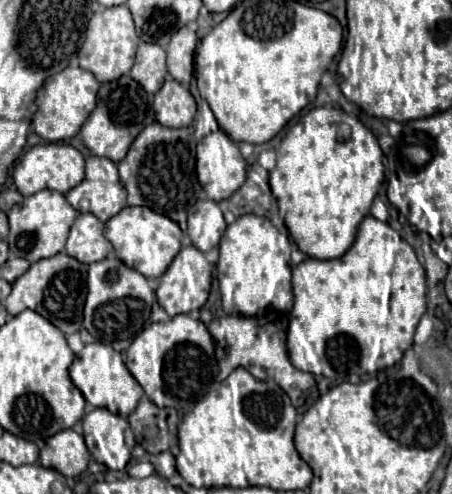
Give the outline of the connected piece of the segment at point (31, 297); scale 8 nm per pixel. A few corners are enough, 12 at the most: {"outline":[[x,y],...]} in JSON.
{"outline":[[60,252],[32,264],[4,300],[66,336],[82,328],[86,264]]}

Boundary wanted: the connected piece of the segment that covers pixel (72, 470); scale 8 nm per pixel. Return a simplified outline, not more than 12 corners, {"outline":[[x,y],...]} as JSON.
{"outline":[[62,430],[40,452],[40,464],[66,478],[88,468],[80,434]]}

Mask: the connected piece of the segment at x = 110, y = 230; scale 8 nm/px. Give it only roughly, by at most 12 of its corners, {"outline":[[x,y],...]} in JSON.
{"outline":[[146,206],[106,222],[116,256],[160,278],[182,230]]}

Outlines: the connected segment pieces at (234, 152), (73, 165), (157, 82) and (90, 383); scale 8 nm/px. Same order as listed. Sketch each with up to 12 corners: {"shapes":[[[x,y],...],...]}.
{"shapes":[[[216,130],[196,148],[196,176],[214,202],[246,180],[238,146]],[[38,144],[14,166],[22,196],[66,194],[84,158],[68,144]],[[140,42],[130,76],[148,94],[166,78],[166,52]],[[86,344],[70,378],[86,402],[130,416],[144,394],[120,352]]]}

